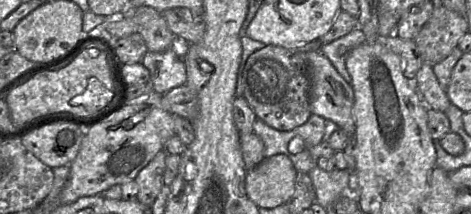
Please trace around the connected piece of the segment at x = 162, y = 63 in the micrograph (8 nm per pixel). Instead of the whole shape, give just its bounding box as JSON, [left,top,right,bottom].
[141,47,186,95]

